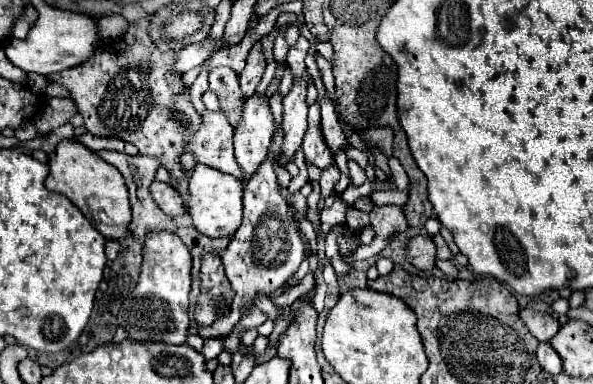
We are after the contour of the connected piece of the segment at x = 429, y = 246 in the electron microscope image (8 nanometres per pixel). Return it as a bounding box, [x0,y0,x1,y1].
[405,236,435,270]

